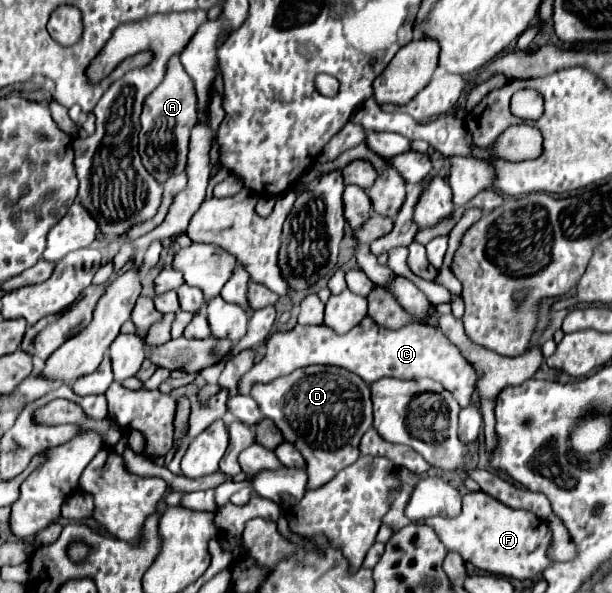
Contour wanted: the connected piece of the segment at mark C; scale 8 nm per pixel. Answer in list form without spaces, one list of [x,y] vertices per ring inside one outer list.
[[[366,316],[348,334],[336,334],[326,326],[300,326],[300,324],[296,324],[288,332],[280,330],[274,332],[266,340],[266,354],[262,356],[262,360],[240,378],[238,394],[250,394],[250,388],[256,382],[270,382],[278,376],[290,374],[292,370],[310,364],[328,364],[346,368],[364,378],[364,382],[368,384],[384,376],[402,380],[432,378],[440,382],[456,398],[460,408],[470,406],[472,394],[476,390],[476,374],[472,366],[462,358],[460,350],[440,330],[426,324],[412,324],[400,330],[386,330]]]

